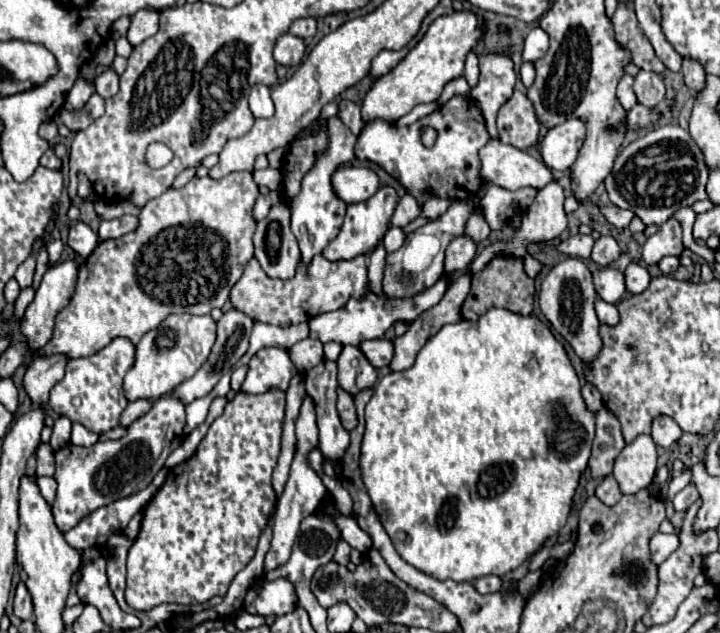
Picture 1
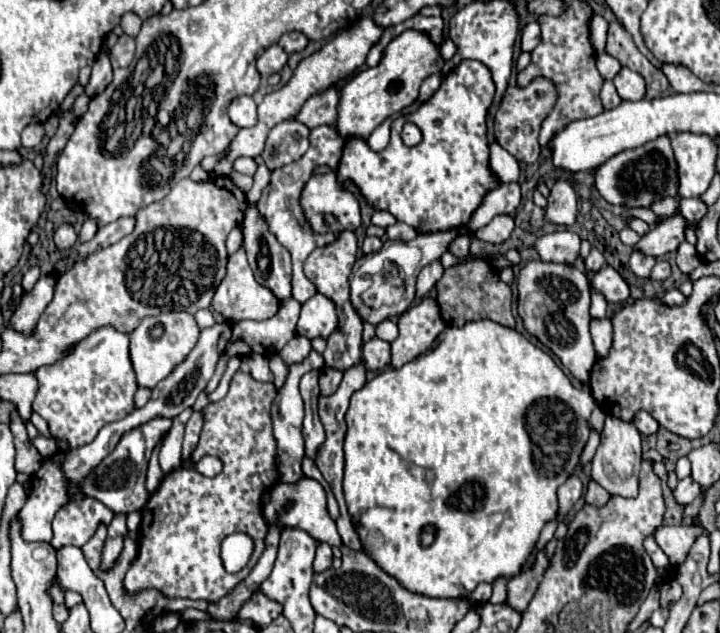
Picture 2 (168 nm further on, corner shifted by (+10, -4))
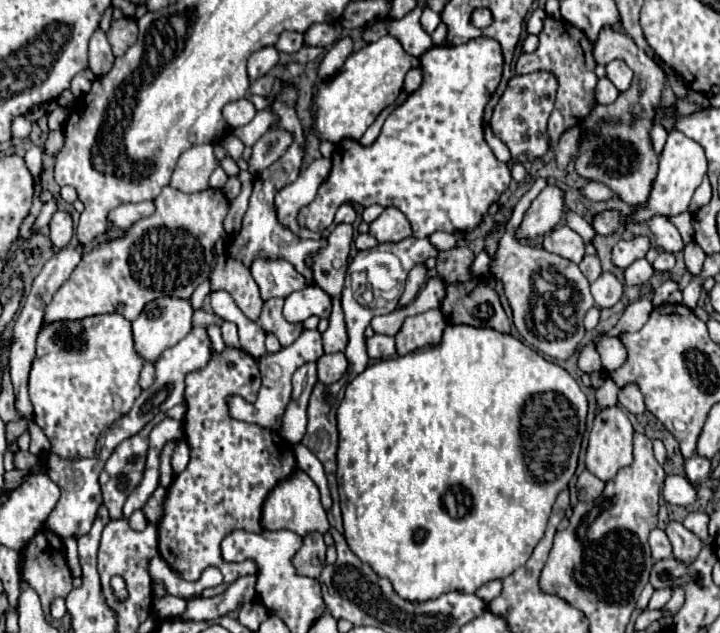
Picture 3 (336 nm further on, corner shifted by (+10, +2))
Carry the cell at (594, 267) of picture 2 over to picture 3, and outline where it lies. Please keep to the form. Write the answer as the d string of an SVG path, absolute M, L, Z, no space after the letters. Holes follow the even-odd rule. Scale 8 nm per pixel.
M584 256L584 260L580 262L580 270L582 270L582 274L588 278L588 282L594 282L594 280L602 274L598 256Z

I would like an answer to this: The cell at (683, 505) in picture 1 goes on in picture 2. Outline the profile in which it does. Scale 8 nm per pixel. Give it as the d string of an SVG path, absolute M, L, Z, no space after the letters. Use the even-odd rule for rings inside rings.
M684 478L684 480L678 482L678 486L676 486L676 490L672 494L674 494L676 504L686 506L700 494L700 486L692 478Z

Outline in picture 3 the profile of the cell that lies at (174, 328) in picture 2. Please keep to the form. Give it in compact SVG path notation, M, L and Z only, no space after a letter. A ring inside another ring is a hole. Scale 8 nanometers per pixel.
M162 296L146 304L146 308L132 322L132 326L134 326L132 332L138 354L148 362L156 362L166 348L178 344L192 330L192 306L188 300L174 300L172 296Z

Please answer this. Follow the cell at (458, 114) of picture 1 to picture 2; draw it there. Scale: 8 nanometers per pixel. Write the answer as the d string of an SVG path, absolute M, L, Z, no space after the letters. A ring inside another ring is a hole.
M476 60L462 62L454 72L450 72L444 78L440 90L428 102L424 102L416 112L400 116L392 122L390 144L380 152L382 160L372 160L372 150L366 144L366 140L348 138L338 166L338 178L352 180L362 190L370 206L374 206L376 210L388 210L400 222L414 226L418 232L436 232L464 226L470 220L472 212L482 202L484 194L498 186L498 180L488 168L488 142L486 142L486 114L492 104L492 96L494 96L494 82L488 68ZM406 122L416 124L424 134L424 140L414 148L404 146L400 138L402 126Z

